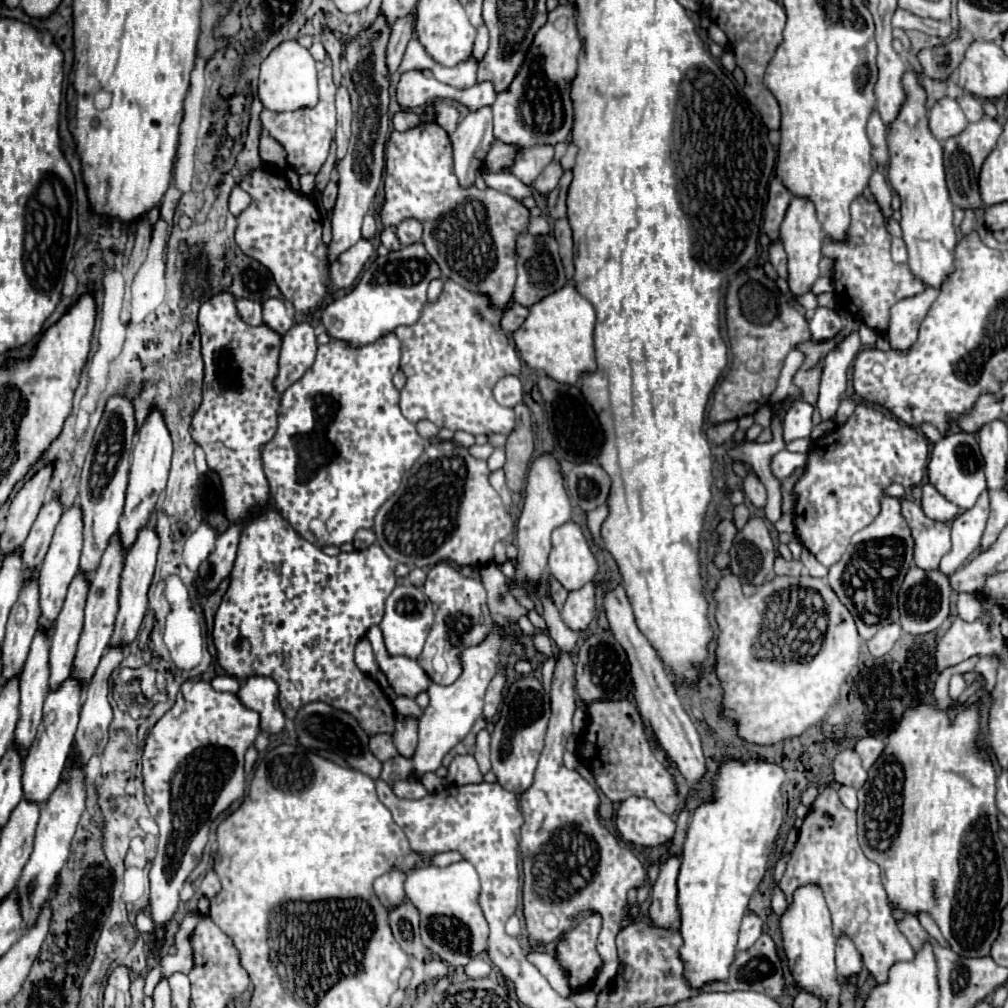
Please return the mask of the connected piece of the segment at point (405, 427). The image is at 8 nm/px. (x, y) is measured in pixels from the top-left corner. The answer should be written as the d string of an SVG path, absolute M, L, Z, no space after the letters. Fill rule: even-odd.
M388 333L386 337L380 337L378 341L370 343L370 345L360 345L360 347L352 347L340 339L330 339L330 343L326 345L318 345L318 355L316 355L316 361L314 365L296 381L292 383L284 393L282 393L282 403L280 403L280 411L278 411L278 429L276 429L276 435L272 441L268 441L264 445L264 451L262 451L262 461L264 461L264 473L268 477L268 483L270 483L270 497L276 505L278 511L282 511L282 517L310 543L318 545L318 547L324 547L324 545L336 545L340 547L342 543L348 543L352 541L354 533L358 529L372 529L374 525L374 515L376 511L384 505L384 501L394 495L394 491L398 489L400 485L400 479L404 475L404 471L408 471L414 461L422 455L424 451L424 445L426 441L418 435L416 431L416 425L412 425L410 421L404 419L404 415L400 413L400 393L396 391L396 387L392 385L392 377L394 373L398 371L400 367L400 341L394 337L394 333ZM312 519L320 519L324 521L326 525L326 533L316 537L312 531L310 531L310 521Z

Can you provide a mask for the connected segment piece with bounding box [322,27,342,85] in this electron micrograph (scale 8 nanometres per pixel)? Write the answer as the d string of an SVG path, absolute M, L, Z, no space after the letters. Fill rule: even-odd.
M324 27L322 29L322 43L324 43L324 49L326 49L326 53L330 55L330 59L332 59L332 67L334 67L334 83L336 85L340 85L340 79L342 79L342 75L340 75L340 53L342 53L342 43L340 43L340 39L328 29L328 27Z

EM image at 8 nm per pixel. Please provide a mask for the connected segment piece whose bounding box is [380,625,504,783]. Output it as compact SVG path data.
M496 625L482 643L478 643L476 647L468 647L460 653L462 673L452 685L436 685L436 683L430 685L430 689L428 689L430 703L424 709L424 715L418 719L418 749L412 759L404 759L398 755L384 763L380 777L386 783L394 783L398 779L408 779L410 771L416 771L418 779L428 771L436 771L442 765L442 759L446 757L446 753L468 735L474 721L478 717L482 717L484 693L500 667L502 645L504 645L504 633L502 633L502 627Z

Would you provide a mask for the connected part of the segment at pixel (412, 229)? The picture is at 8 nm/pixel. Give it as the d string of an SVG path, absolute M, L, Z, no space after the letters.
M406 219L398 225L396 229L396 235L398 235L398 241L402 245L412 245L412 243L418 243L422 239L422 223L416 221L416 219Z

